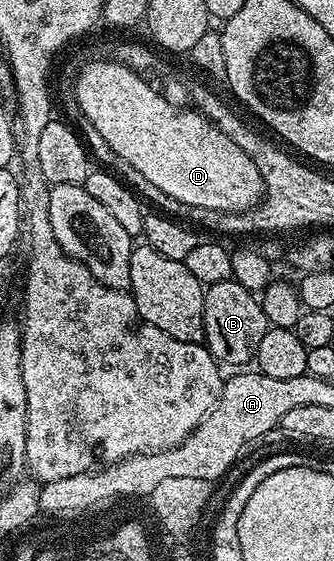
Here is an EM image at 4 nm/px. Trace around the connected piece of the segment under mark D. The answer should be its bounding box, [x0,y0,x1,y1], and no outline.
[75,61,265,212]

